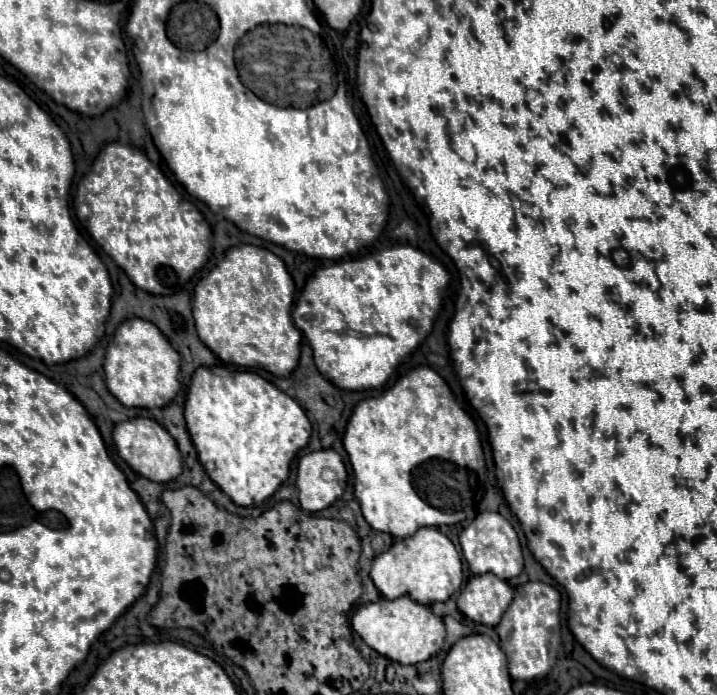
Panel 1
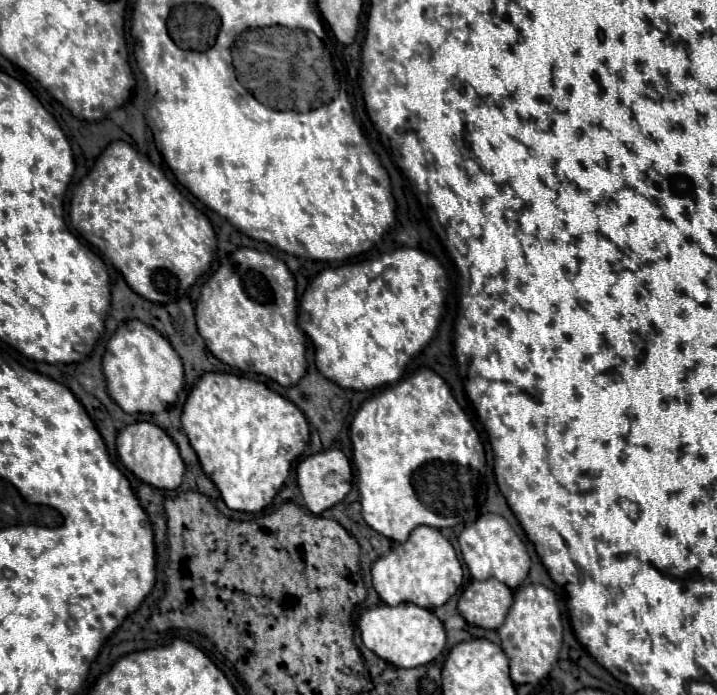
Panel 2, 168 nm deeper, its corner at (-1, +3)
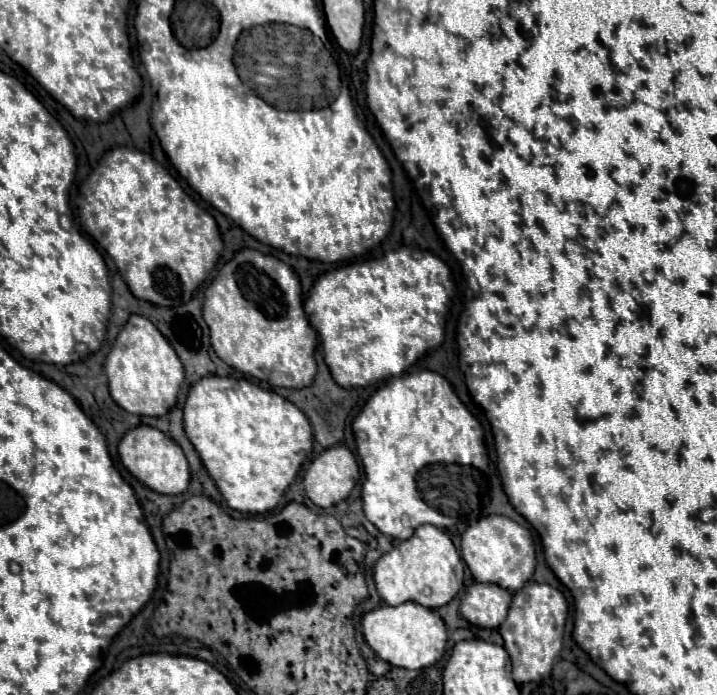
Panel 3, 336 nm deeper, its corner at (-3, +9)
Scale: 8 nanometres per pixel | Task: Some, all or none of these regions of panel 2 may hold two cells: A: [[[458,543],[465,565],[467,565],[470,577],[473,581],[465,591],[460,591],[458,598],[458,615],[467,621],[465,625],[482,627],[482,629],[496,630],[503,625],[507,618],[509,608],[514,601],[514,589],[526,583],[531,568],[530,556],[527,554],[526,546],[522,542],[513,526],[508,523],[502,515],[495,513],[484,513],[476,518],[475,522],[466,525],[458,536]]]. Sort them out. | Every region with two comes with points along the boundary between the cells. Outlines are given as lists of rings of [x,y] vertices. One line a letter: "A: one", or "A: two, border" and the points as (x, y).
A: two, border (478, 580), (494, 577), (501, 580), (512, 591)

